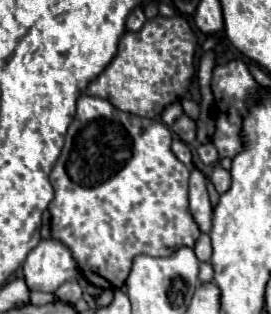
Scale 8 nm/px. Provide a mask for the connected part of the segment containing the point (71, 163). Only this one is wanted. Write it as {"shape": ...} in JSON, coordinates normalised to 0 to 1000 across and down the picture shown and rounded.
{"shape":[[[292,306],[284,363],[247,414],[232,478],[181,554],[203,605],[181,675],[188,758],[210,758],[262,796],[306,885],[336,911],[432,924],[461,904],[498,815],[631,815],[675,783],[712,790],[742,752],[742,732],[697,669],[697,541],[631,484],[631,439],[631,414],[587,382],[446,357],[402,318],[358,306]]]}

